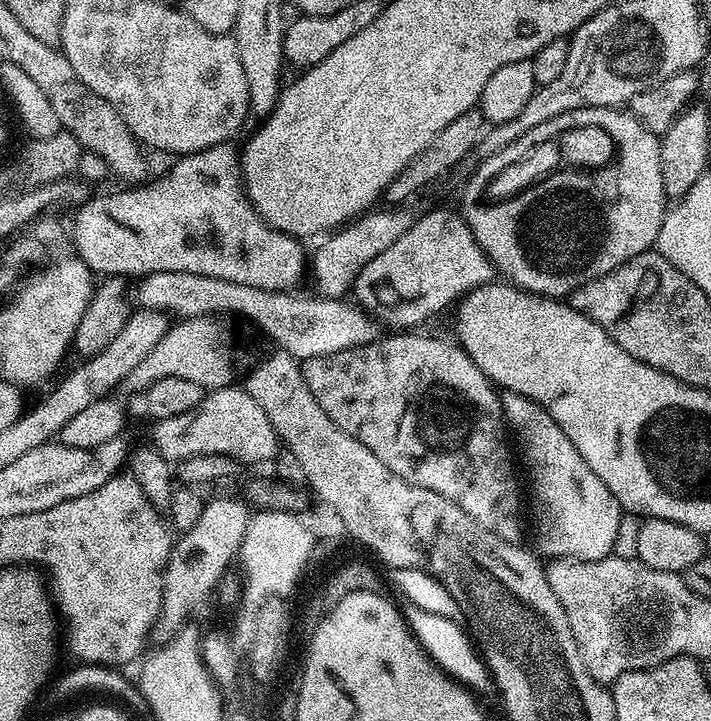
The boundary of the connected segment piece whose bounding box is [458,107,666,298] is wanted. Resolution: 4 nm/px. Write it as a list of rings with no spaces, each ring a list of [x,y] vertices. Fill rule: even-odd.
[[[623,107],[586,108],[586,114],[592,114],[592,124],[603,125],[612,138],[610,154],[600,166],[596,164],[568,164],[564,150],[564,129],[556,132],[556,160],[544,172],[558,172],[558,182],[550,174],[542,174],[526,184],[514,180],[514,190],[518,194],[518,204],[490,208],[486,200],[488,190],[478,182],[471,190],[465,190],[460,196],[458,211],[468,224],[484,253],[492,262],[493,269],[500,272],[505,281],[511,282],[525,292],[535,292],[537,296],[549,298],[568,298],[572,291],[581,288],[595,276],[606,274],[622,262],[638,254],[649,251],[658,238],[658,230],[664,221],[666,197],[662,186],[662,158],[660,157],[660,137],[655,136],[638,117]],[[506,208],[518,208],[518,216],[498,216]]]

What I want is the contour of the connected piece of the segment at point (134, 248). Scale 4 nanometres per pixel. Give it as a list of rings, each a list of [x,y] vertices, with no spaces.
[[[229,142],[179,157],[165,176],[149,179],[139,186],[128,186],[125,192],[96,196],[75,209],[76,225],[71,225],[70,240],[76,243],[75,255],[97,277],[122,276],[143,278],[155,272],[185,272],[238,282],[238,286],[258,286],[258,290],[287,292],[305,278],[309,257],[297,237],[272,228],[256,213],[244,191],[240,175],[240,152]]]

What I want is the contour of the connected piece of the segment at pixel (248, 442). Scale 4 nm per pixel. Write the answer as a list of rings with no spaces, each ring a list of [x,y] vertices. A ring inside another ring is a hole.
[[[243,386],[211,389],[196,408],[157,420],[154,427],[155,447],[169,462],[194,458],[194,454],[226,454],[242,464],[264,464],[275,461],[282,448],[266,410],[250,398]]]

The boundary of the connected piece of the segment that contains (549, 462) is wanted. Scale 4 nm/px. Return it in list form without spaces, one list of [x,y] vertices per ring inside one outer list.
[[[505,391],[502,403],[505,425],[514,440],[516,435],[518,456],[528,467],[528,480],[536,499],[537,546],[548,558],[562,560],[601,560],[613,555],[622,517],[620,503],[614,494],[610,494],[602,478],[586,466],[582,454],[574,450],[574,442],[562,434],[562,426],[558,426],[538,402],[521,392]]]

